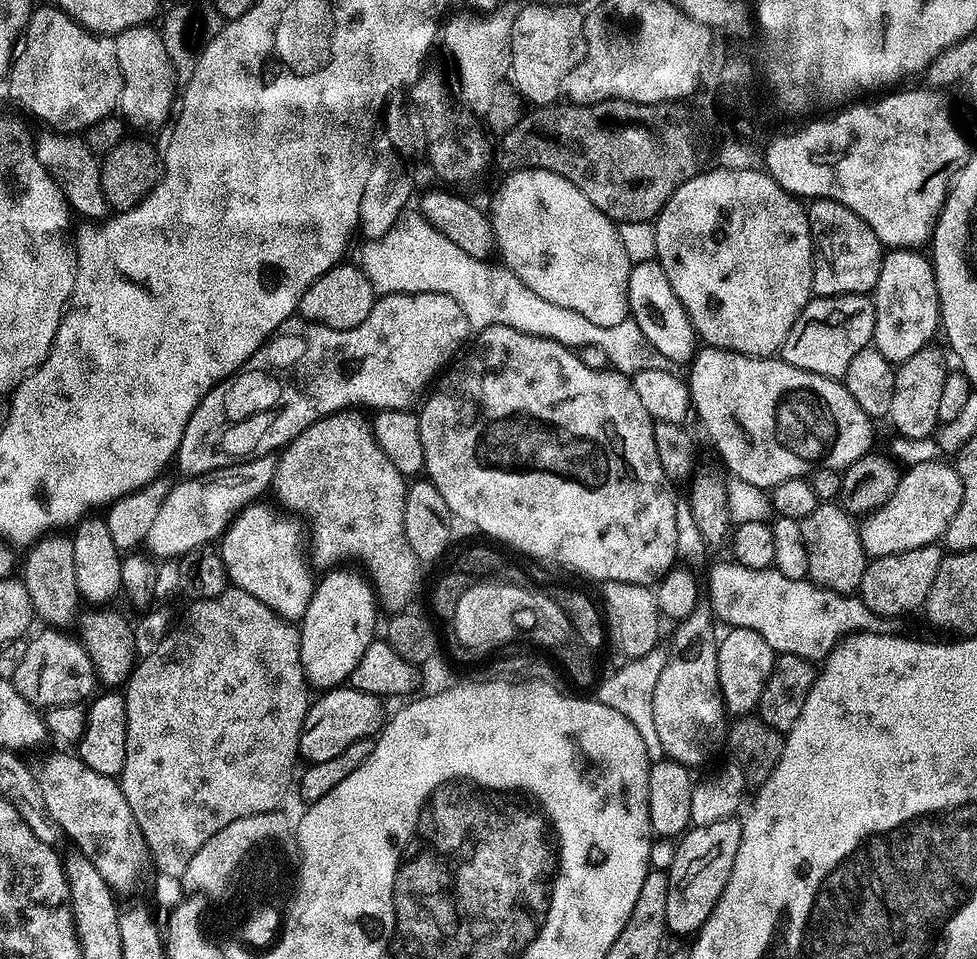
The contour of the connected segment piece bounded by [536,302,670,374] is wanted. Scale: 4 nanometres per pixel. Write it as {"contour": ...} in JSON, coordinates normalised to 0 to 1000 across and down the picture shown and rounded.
{"contour":[[[558,315],[558,317],[553,317],[553,334],[549,334],[549,338],[553,338],[553,350],[557,346],[569,346],[569,342],[577,342],[577,350],[572,350],[569,355],[573,359],[614,361],[622,371],[622,380],[633,388],[650,390],[666,384],[684,384],[686,380],[681,371],[673,369],[673,365],[669,365],[669,361],[661,352],[661,348],[657,348],[653,336],[646,332],[642,332],[631,340],[617,342],[606,339],[585,322],[577,322],[575,319]]]}

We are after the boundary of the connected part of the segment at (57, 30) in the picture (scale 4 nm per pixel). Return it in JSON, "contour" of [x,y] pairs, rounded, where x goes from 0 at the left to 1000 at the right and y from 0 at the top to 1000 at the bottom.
{"contour":[[[52,6],[34,11],[6,87],[9,98],[31,120],[61,140],[85,139],[104,123],[116,120],[127,89],[118,41],[91,33],[63,9]]]}

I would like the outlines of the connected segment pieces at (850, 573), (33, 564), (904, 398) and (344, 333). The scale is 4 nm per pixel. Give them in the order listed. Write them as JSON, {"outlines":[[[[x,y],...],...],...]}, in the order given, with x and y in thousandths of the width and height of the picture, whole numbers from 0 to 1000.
{"outlines":[[[[839,523],[832,534],[818,543],[817,551],[823,566],[823,584],[827,587],[826,604],[852,617],[875,618],[890,583],[880,564],[877,543],[859,525]]],[[[50,557],[42,560],[36,567],[28,572],[29,581],[23,584],[25,597],[23,604],[27,611],[27,619],[31,619],[33,637],[38,648],[46,647],[46,652],[52,653],[57,657],[70,657],[79,650],[80,643],[84,638],[84,627],[80,615],[80,599],[76,599],[76,569],[73,562],[66,557]]],[[[951,361],[940,365],[936,373],[927,373],[917,384],[915,394],[915,419],[911,419],[908,437],[918,446],[926,459],[949,459],[960,445],[960,419],[964,412],[964,403],[972,387],[972,381],[966,376],[965,362]]],[[[405,304],[402,309],[389,309],[379,327],[358,344],[342,344],[306,332],[294,334],[235,398],[209,412],[199,432],[194,432],[194,440],[190,440],[179,483],[184,483],[189,497],[206,496],[223,487],[217,475],[226,475],[229,482],[253,482],[281,472],[309,453],[313,444],[343,430],[373,425],[421,426],[427,420],[426,412],[433,410],[451,385],[476,362],[479,349],[479,333],[473,327],[473,319],[469,319],[465,311],[447,304]]]]}

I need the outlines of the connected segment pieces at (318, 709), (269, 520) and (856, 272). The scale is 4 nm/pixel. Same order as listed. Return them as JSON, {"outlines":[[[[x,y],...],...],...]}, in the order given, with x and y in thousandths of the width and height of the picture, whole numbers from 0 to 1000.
{"outlines":[[[[349,715],[347,717],[335,718],[331,724],[318,731],[316,740],[311,746],[311,760],[307,763],[307,782],[306,787],[312,788],[315,797],[324,797],[325,795],[338,795],[338,790],[346,790],[354,778],[361,774],[375,772],[384,769],[389,760],[395,754],[395,741],[393,742],[394,731],[383,724],[375,724],[371,719],[359,715]]],[[[259,523],[249,530],[224,560],[223,575],[234,606],[241,612],[252,615],[252,619],[260,619],[264,628],[276,632],[290,647],[306,649],[313,640],[313,632],[317,632],[321,601],[319,605],[320,597],[312,579],[310,582],[307,578],[306,553],[294,542],[297,541],[294,537],[282,534],[270,523]]],[[[846,206],[832,208],[826,214],[827,230],[831,241],[831,302],[835,309],[888,307],[899,294],[901,278],[907,263],[890,236],[874,219],[862,211]]]]}

